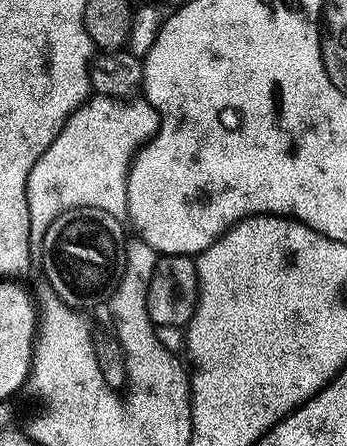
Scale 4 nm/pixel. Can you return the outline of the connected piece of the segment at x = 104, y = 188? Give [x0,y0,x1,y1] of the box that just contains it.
[28,96,159,269]

